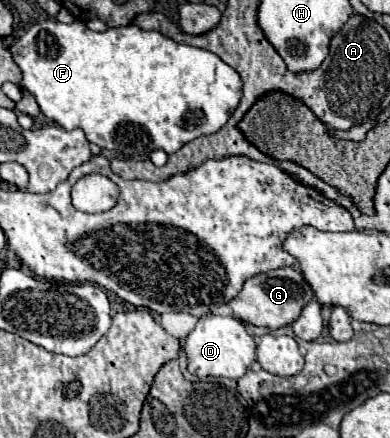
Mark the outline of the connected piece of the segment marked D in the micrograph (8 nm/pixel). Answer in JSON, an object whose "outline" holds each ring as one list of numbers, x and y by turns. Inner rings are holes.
{"outline":[[216,314,202,316,194,326,194,330,188,334,184,350,188,356,188,368,198,378,206,376,240,378,244,376,248,366,256,360,254,338,246,332,242,320,234,316,216,316]]}

